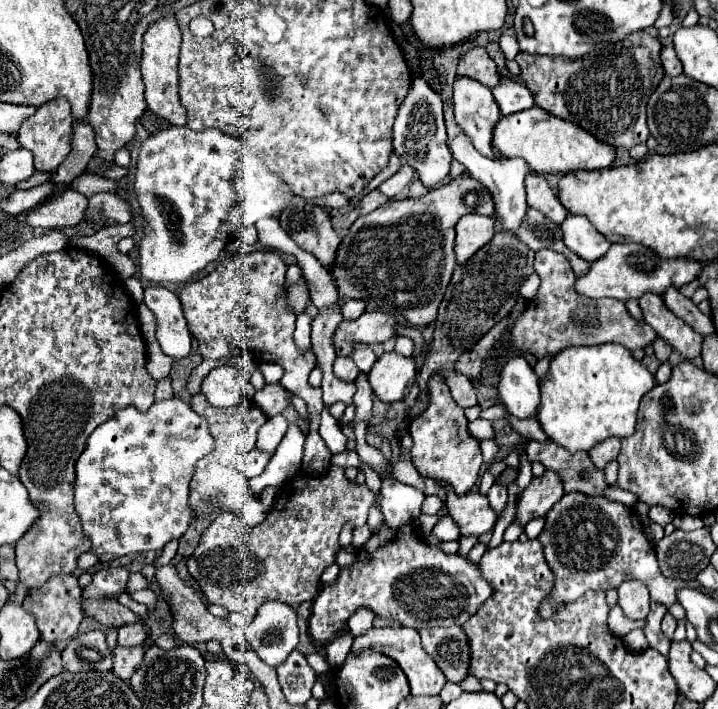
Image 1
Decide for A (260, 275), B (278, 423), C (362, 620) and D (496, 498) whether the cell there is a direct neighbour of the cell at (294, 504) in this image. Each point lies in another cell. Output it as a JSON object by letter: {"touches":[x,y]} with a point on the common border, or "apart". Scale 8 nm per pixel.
{"A":{"touches":[316,475]},"B":"apart","C":"apart","D":"apart"}

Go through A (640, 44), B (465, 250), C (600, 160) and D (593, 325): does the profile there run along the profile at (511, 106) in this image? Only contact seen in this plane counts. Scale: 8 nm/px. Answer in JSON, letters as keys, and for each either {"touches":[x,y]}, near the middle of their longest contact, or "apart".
{"A":{"touches":[530,91]},"B":"apart","C":{"touches":[517,111]},"D":"apart"}

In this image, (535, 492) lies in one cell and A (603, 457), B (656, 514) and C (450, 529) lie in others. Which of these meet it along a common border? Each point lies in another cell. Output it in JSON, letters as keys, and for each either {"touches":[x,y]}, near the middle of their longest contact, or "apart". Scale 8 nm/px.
{"A":"apart","B":"apart","C":"apart"}

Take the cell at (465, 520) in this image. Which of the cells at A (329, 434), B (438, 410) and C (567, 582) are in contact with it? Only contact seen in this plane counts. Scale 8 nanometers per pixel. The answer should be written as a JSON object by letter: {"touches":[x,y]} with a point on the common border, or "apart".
{"A":"apart","B":{"touches":[461,494]},"C":"apart"}

